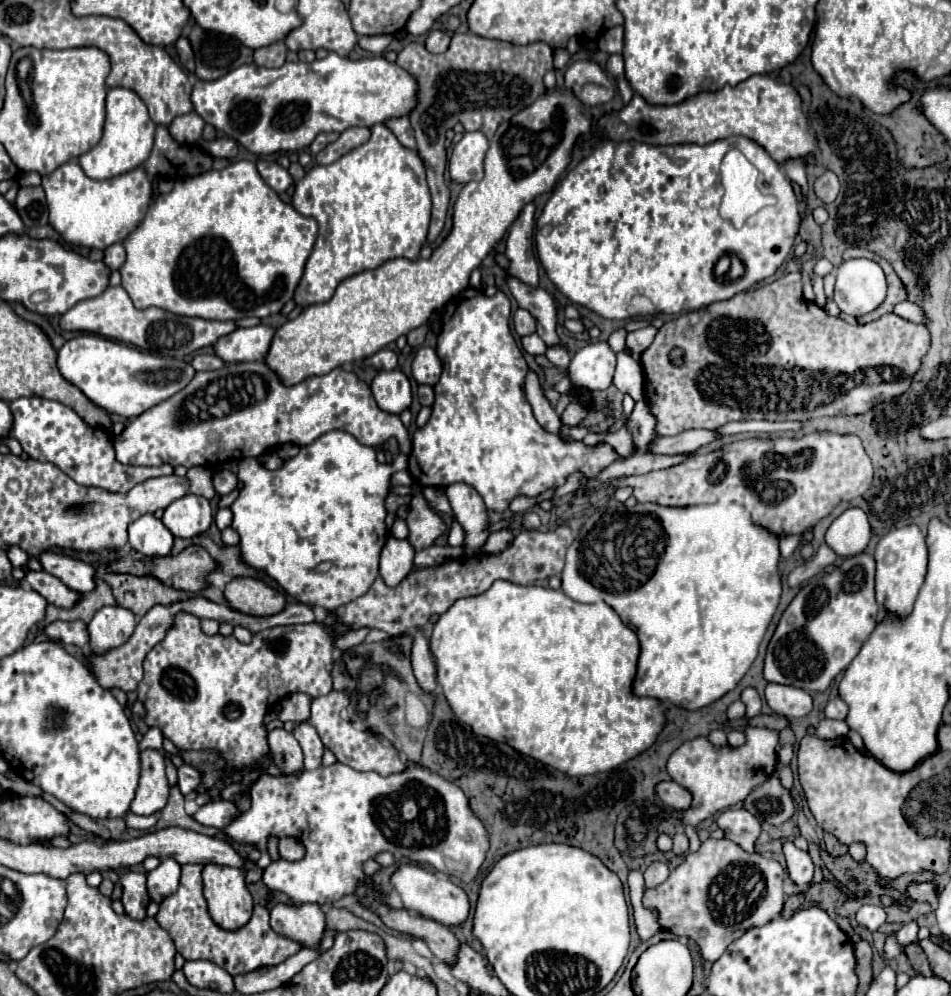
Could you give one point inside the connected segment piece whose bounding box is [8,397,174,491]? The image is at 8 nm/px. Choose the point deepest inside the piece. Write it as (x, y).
(47, 430)

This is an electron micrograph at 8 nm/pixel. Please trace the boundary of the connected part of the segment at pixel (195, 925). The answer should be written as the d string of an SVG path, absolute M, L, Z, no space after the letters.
M184 865L178 891L160 903L160 911L156 915L156 921L160 923L160 927L164 927L170 933L170 937L176 945L176 951L186 961L206 959L206 961L212 961L214 965L222 967L230 975L242 975L242 973L250 973L250 971L256 971L262 967L280 965L290 955L300 951L300 945L296 941L284 939L282 935L276 935L272 931L270 911L262 905L254 907L252 919L240 931L220 929L208 915L206 899L202 895L202 869L204 869L202 865Z

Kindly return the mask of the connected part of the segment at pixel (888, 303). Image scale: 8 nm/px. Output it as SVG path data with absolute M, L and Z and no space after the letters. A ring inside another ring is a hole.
M850 249L850 251L846 251L846 259L848 259L848 257L866 257L866 259L876 261L876 263L884 269L884 273L886 273L886 281L888 281L888 297L886 297L886 301L880 305L880 309L872 311L872 315L864 315L864 317L860 317L860 319L858 319L860 323L876 321L876 319L880 319L882 315L892 313L892 309L894 309L896 303L906 301L906 297L908 297L906 287L904 287L902 279L898 277L898 273L894 271L894 267L892 267L884 257L872 253L872 251L868 251L868 249ZM858 253L860 253L860 255L858 255Z

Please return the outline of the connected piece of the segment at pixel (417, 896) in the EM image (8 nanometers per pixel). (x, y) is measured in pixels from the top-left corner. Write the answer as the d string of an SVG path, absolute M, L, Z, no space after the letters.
M416 863L398 865L398 869L390 875L390 885L398 891L402 903L408 911L430 917L442 925L458 925L468 917L470 905L468 905L466 893L458 885L454 885L448 877L436 875Z

